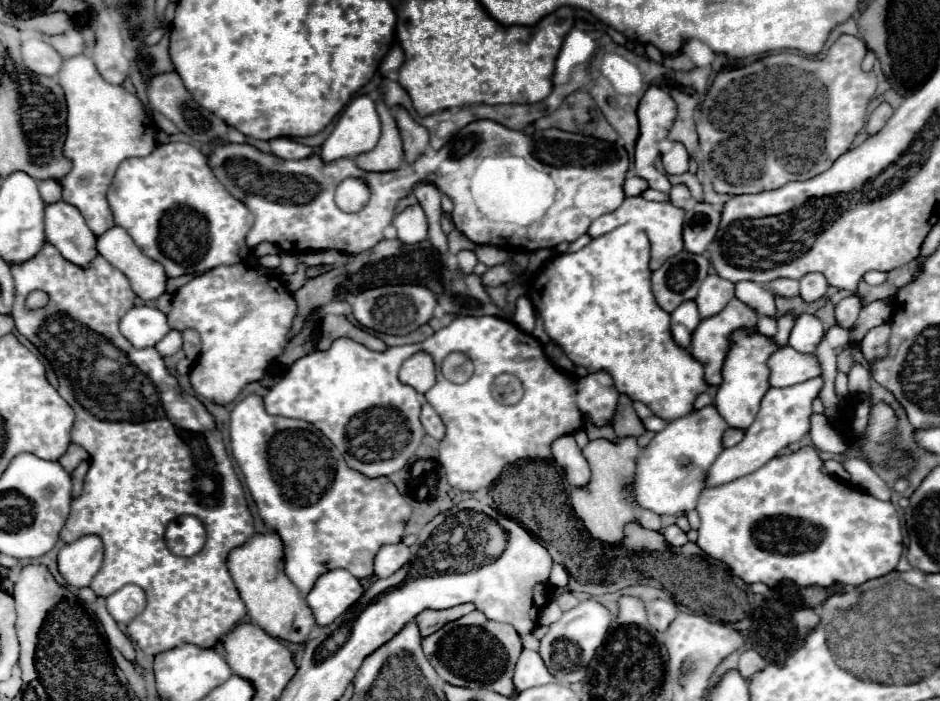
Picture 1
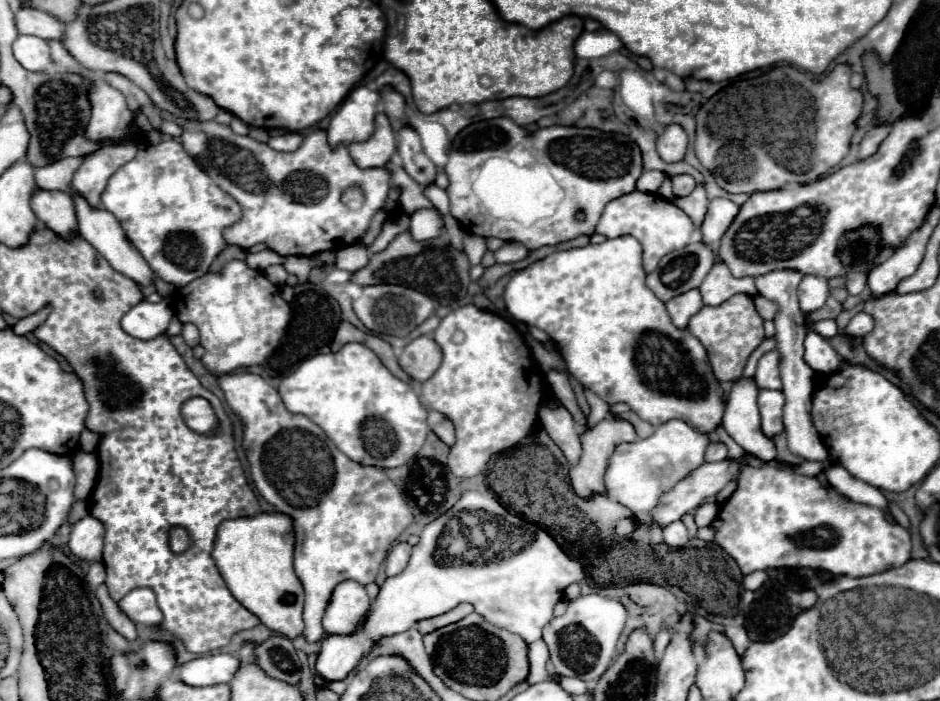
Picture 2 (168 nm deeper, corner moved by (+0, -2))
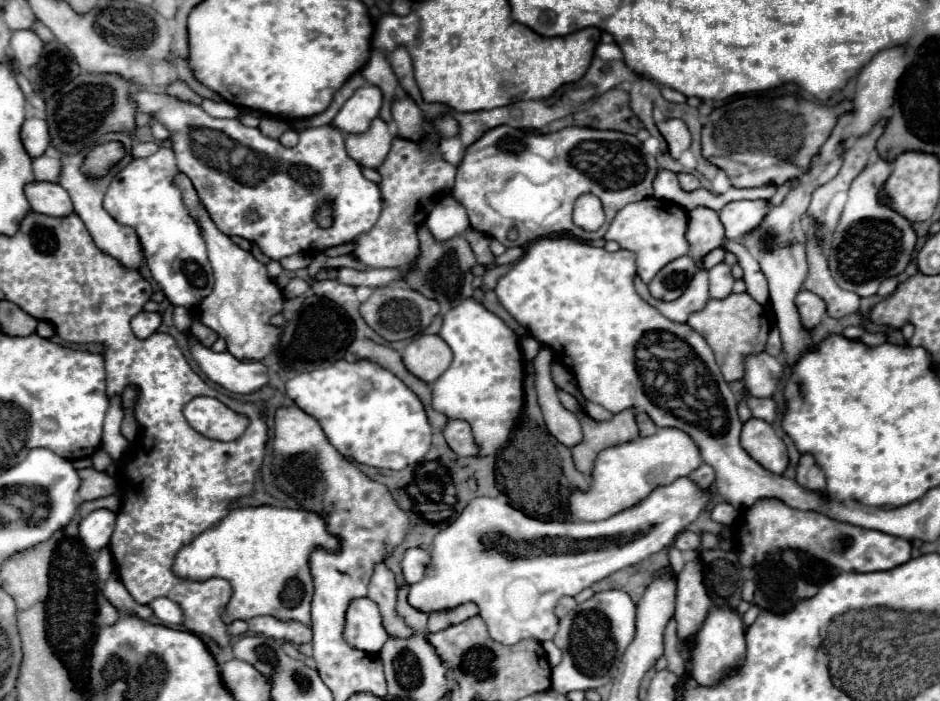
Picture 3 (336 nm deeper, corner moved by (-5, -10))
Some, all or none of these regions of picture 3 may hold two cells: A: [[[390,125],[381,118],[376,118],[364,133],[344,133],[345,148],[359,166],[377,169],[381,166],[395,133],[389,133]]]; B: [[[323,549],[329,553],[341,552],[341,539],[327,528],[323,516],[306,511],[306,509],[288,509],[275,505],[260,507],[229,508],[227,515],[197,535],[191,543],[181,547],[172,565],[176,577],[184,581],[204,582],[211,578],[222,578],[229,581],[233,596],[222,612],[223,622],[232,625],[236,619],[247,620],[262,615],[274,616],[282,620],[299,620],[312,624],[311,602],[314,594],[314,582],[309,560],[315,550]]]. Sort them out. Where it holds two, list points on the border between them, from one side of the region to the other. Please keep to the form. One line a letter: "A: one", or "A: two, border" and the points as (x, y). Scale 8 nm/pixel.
A: one
B: one

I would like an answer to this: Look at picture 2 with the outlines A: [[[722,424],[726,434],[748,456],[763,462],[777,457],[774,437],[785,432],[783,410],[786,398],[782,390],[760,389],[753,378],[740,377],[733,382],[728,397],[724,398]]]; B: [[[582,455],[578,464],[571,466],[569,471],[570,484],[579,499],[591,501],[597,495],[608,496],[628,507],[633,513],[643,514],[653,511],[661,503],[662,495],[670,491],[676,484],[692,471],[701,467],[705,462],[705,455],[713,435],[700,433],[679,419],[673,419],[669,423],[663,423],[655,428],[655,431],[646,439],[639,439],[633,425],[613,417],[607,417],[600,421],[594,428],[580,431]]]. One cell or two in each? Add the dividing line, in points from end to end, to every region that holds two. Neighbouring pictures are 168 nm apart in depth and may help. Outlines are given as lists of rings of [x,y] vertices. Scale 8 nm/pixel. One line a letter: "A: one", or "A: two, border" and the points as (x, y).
A: two, border (761, 389), (756, 399), (761, 432), (772, 440)
B: two, border (638, 439), (631, 442), (622, 442), (613, 451), (603, 476), (607, 495)

